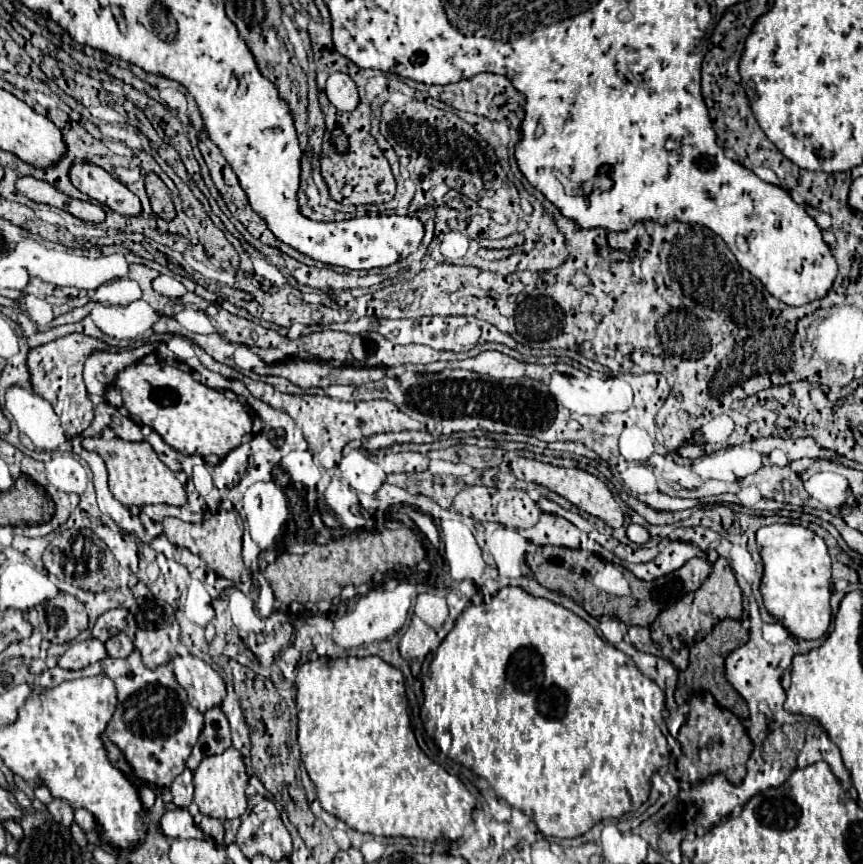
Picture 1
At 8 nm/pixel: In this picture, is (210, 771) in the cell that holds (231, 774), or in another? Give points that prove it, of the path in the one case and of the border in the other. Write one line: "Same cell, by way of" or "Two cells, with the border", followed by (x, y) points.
Same cell, by way of (220, 778)

